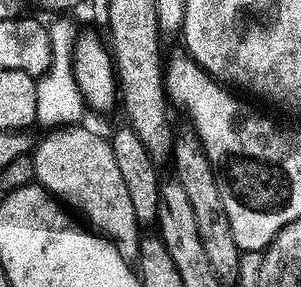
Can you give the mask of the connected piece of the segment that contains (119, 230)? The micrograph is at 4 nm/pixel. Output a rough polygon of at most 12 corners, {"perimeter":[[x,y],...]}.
{"perimeter":[[50,131],[36,183],[127,258],[143,239],[106,137]]}

